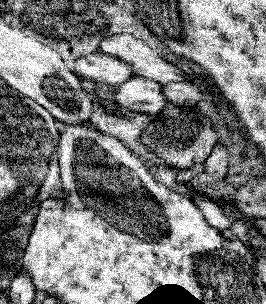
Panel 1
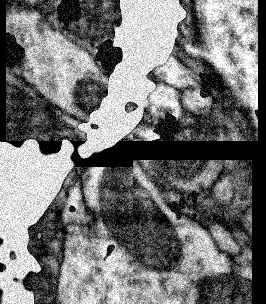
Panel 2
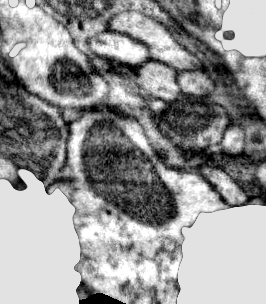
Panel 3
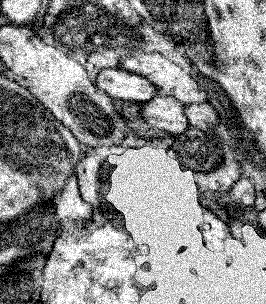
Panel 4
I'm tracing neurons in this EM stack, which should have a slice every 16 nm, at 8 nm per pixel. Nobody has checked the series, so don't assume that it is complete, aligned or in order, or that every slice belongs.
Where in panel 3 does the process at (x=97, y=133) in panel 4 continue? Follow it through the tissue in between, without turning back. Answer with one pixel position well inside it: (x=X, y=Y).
(x=48, y=56)

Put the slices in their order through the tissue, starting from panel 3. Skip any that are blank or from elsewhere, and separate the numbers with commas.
3, 1, 2, 4

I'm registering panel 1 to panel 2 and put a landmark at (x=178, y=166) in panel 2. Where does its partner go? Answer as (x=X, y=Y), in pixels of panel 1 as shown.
(x=168, y=137)

